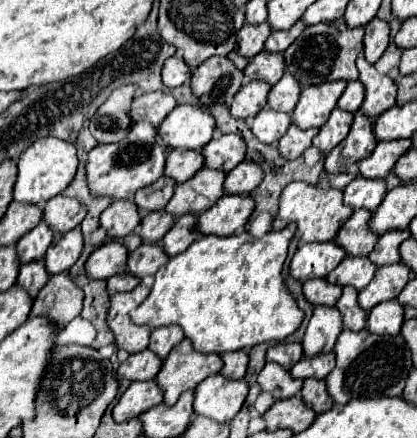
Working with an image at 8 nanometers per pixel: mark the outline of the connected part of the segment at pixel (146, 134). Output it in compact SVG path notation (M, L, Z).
M134 123L130 133L120 143L110 145L96 145L86 159L86 181L90 195L94 199L110 197L110 199L128 199L130 193L144 189L162 177L164 149L154 141L156 127L150 123Z

